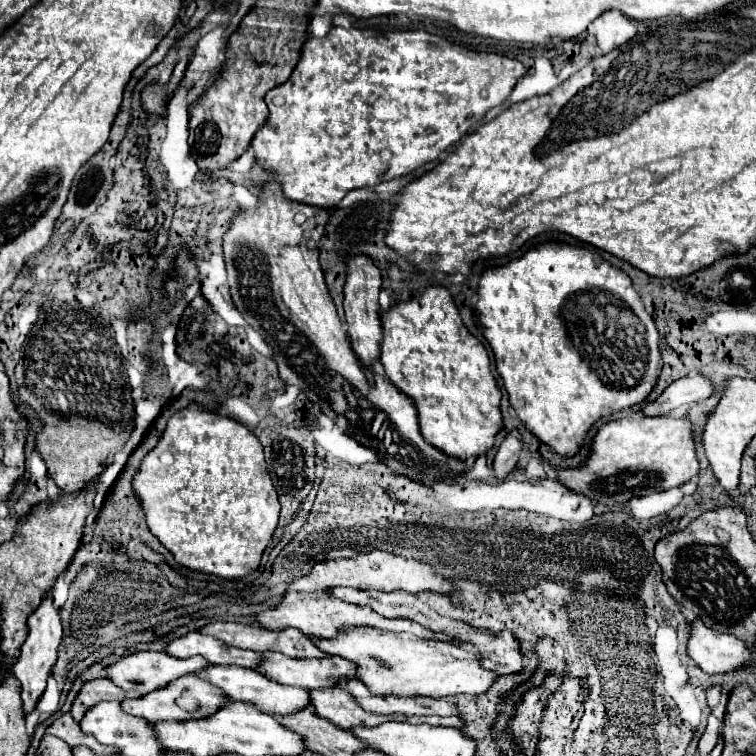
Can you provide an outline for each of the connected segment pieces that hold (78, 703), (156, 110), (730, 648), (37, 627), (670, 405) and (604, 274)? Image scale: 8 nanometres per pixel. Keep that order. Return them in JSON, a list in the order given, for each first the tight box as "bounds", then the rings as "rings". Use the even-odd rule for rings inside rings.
[{"bounds":[72,679,142,721],"rings":[[[94,679],[88,681],[82,691],[78,693],[74,705],[72,705],[72,715],[76,721],[82,721],[84,713],[94,707],[100,701],[124,701],[124,699],[132,699],[132,697],[142,697],[134,691],[124,691],[118,685],[114,685],[110,679]]]},{"bounds":[142,85,166,117],"rings":[[[150,85],[142,93],[142,105],[150,117],[158,117],[164,113],[164,103],[166,103],[166,87],[160,85]]]},{"bounds":[688,619,754,675],"rings":[[[700,619],[692,623],[688,655],[708,675],[724,675],[754,665],[754,657],[744,641],[730,633],[718,633]]]},{"bounds":[12,595,62,715],"rings":[[[48,595],[40,607],[30,615],[28,619],[28,637],[22,645],[22,653],[18,657],[18,661],[14,663],[12,667],[12,673],[14,677],[20,681],[22,689],[20,689],[20,695],[22,695],[22,703],[24,703],[24,715],[32,713],[32,709],[36,707],[42,691],[46,689],[46,681],[52,673],[52,667],[58,659],[58,647],[62,643],[62,621],[60,621],[60,615],[58,615],[58,609],[52,605],[52,597]]]},{"bounds":[644,375,714,415],"rings":[[[688,375],[674,381],[656,401],[644,407],[646,415],[666,415],[680,409],[688,409],[698,401],[708,399],[714,393],[714,385],[704,375]]]},{"bounds":[476,243,662,457],"rings":[[[544,243],[536,249],[526,251],[524,257],[512,259],[508,265],[498,267],[498,271],[486,269],[480,277],[476,317],[484,329],[486,341],[490,343],[490,347],[494,351],[496,371],[500,373],[504,387],[510,395],[512,409],[516,411],[520,421],[526,425],[526,429],[530,433],[534,433],[540,439],[540,443],[548,445],[560,457],[574,457],[580,451],[580,447],[584,445],[584,437],[588,435],[590,427],[600,417],[646,401],[646,397],[652,393],[652,389],[658,381],[660,369],[662,369],[662,357],[660,357],[660,349],[658,349],[658,343],[660,343],[658,329],[654,327],[652,317],[646,313],[640,295],[634,291],[630,277],[624,271],[620,271],[618,267],[604,261],[598,253],[592,253],[590,249],[584,249],[584,247],[572,247],[572,245],[564,245],[564,243]]]}]

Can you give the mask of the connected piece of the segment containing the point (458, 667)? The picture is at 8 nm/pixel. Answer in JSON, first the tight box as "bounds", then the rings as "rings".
{"bounds":[312,627,496,697],"rings":[[[352,627],[350,631],[342,631],[342,635],[338,635],[338,639],[314,639],[312,641],[318,643],[318,647],[330,655],[342,655],[354,663],[358,663],[358,675],[362,675],[362,681],[366,683],[366,687],[378,695],[404,695],[404,697],[448,697],[448,695],[482,695],[486,693],[494,679],[496,673],[488,671],[480,665],[482,655],[478,651],[470,651],[468,647],[454,647],[450,643],[442,643],[442,641],[434,641],[434,639],[416,639],[410,633],[384,633],[384,631],[376,631],[376,629],[368,629],[368,627]]]}

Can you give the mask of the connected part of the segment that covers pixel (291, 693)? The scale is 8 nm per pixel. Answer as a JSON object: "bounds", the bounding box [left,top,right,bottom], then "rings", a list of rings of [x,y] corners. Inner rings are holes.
{"bounds":[200,667,310,715],"rings":[[[210,667],[210,671],[202,671],[200,675],[202,679],[206,679],[208,683],[214,683],[218,689],[226,691],[228,697],[232,697],[234,701],[244,701],[254,705],[258,711],[268,713],[268,715],[292,715],[302,711],[304,707],[310,705],[310,691],[302,689],[302,687],[288,687],[288,685],[280,685],[272,679],[268,679],[266,675],[262,675],[260,671],[250,671],[246,667]]]}

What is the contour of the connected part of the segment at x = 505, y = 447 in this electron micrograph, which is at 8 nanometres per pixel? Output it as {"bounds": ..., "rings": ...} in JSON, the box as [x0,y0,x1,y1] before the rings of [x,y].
{"bounds":[494,435,522,479],"rings":[[[508,435],[502,441],[502,445],[500,445],[498,453],[496,453],[496,459],[494,459],[494,473],[496,473],[498,479],[504,479],[514,471],[520,449],[522,449],[522,443],[514,435]]]}

